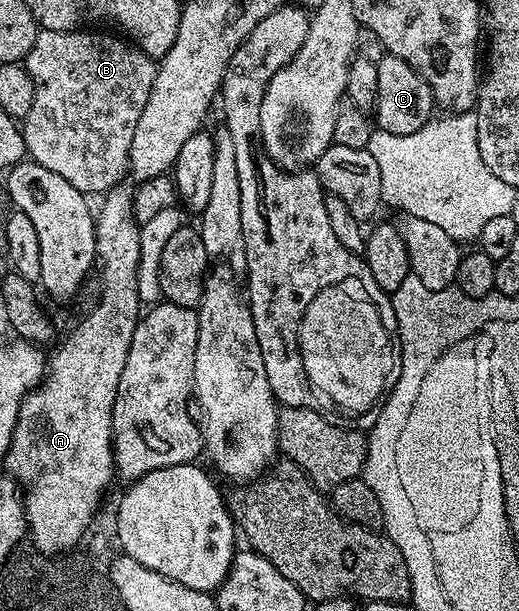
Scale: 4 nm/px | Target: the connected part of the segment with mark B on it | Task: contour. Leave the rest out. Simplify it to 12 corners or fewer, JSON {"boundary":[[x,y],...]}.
{"boundary":[[37,31],[33,161],[125,179],[157,65],[121,37]]}

